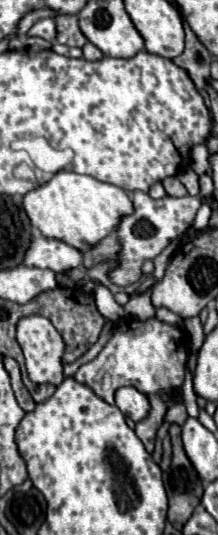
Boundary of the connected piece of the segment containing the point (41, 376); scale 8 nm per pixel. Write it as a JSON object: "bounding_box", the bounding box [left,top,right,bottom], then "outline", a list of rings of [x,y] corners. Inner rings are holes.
{"bounding_box":[18,316,64,386],"outline":[[[28,316],[18,324],[18,344],[26,358],[28,378],[36,384],[52,384],[58,386],[62,382],[62,354],[64,354],[64,340],[60,332],[52,326],[52,322],[44,316]]]}

